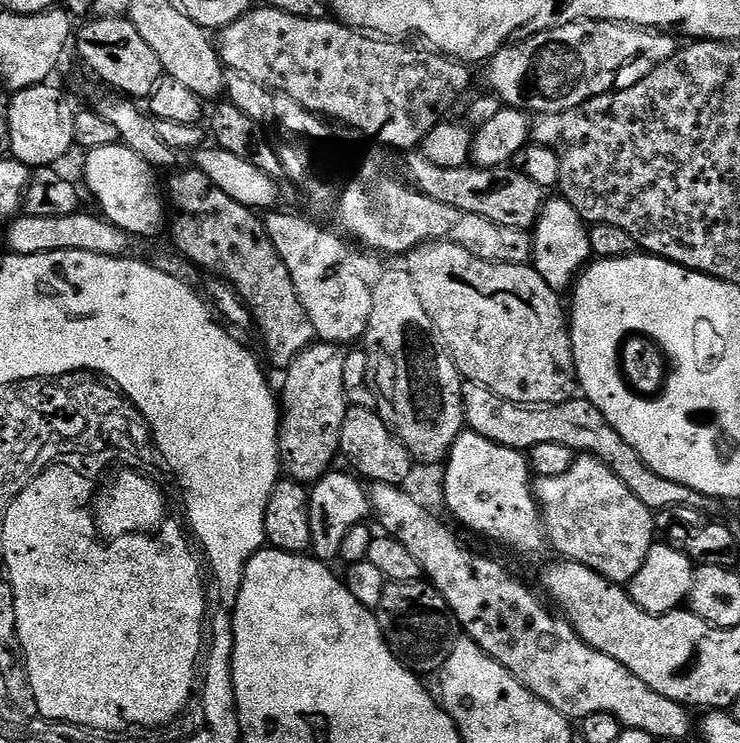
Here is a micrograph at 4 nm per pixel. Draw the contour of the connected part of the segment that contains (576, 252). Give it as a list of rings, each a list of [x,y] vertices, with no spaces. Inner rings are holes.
[[[556,194],[554,198],[545,199],[540,217],[536,219],[532,232],[532,258],[536,272],[542,274],[542,282],[550,286],[558,293],[563,293],[564,288],[571,289],[575,285],[579,275],[588,267],[593,259],[590,250],[589,225],[584,219],[566,202],[563,196]]]

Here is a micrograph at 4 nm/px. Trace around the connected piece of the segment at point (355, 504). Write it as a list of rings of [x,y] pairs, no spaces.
[[[330,470],[321,480],[311,485],[308,493],[308,510],[310,512],[310,552],[317,560],[335,561],[340,555],[342,538],[354,526],[365,523],[370,516],[370,496],[365,485],[355,475],[347,471]]]

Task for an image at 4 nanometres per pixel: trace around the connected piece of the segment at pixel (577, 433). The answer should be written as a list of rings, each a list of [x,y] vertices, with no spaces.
[[[464,380],[462,383],[462,406],[464,422],[471,431],[482,434],[482,438],[490,438],[498,446],[513,448],[515,452],[525,454],[534,446],[543,446],[546,442],[558,442],[558,446],[566,446],[574,454],[592,456],[600,460],[618,479],[646,506],[653,514],[667,508],[693,508],[705,514],[711,514],[718,507],[717,501],[698,490],[690,490],[690,486],[682,486],[678,482],[670,482],[660,474],[654,474],[642,462],[640,455],[622,439],[606,422],[602,410],[583,398],[570,398],[561,404],[529,406],[515,404],[506,398],[498,398],[486,386],[478,386],[474,382]]]

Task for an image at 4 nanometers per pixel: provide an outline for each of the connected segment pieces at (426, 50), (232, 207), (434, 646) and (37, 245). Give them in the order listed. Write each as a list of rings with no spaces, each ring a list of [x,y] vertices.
[[[254,6],[242,18],[230,22],[230,26],[219,29],[214,43],[227,71],[246,74],[246,78],[269,90],[294,98],[298,106],[321,118],[349,124],[399,150],[419,149],[424,136],[447,117],[444,115],[467,94],[472,84],[467,63],[452,59],[427,42],[416,38],[381,38],[349,28],[336,18],[307,20],[267,6]]]
[[[188,166],[185,172],[176,170],[166,180],[166,200],[169,205],[176,204],[176,221],[171,221],[172,240],[176,248],[192,264],[212,272],[217,277],[223,278],[231,284],[232,289],[242,298],[242,302],[250,310],[255,331],[260,331],[264,339],[264,352],[268,360],[279,370],[287,370],[317,339],[314,326],[310,318],[306,318],[306,310],[294,290],[294,282],[290,278],[290,270],[286,270],[286,262],[274,250],[274,242],[270,242],[268,232],[264,228],[264,220],[253,209],[242,206],[242,202],[234,202],[230,194],[222,194],[206,174],[202,174],[195,166]]]
[[[388,582],[382,602],[374,609],[376,621],[390,650],[408,669],[421,678],[439,673],[458,639],[456,615],[438,590],[427,582]]]
[[[81,210],[74,214],[54,218],[38,218],[27,214],[17,215],[6,229],[7,251],[17,256],[29,256],[30,254],[54,254],[66,250],[82,250],[86,254],[127,257],[131,253],[128,251],[138,244],[137,237],[114,226],[110,221],[105,220],[103,215],[93,212]]]

